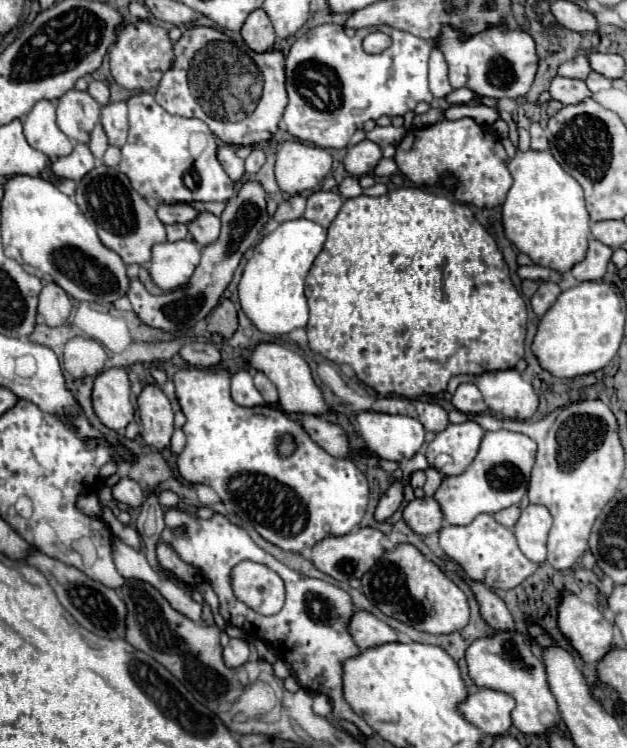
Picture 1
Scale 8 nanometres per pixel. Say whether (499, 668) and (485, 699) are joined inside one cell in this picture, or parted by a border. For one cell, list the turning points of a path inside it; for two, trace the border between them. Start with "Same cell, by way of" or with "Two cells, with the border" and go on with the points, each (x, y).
Two cells, with the border (478, 689), (487, 687), (491, 690), (500, 690), (515, 699), (516, 706), (512, 711), (512, 727)

